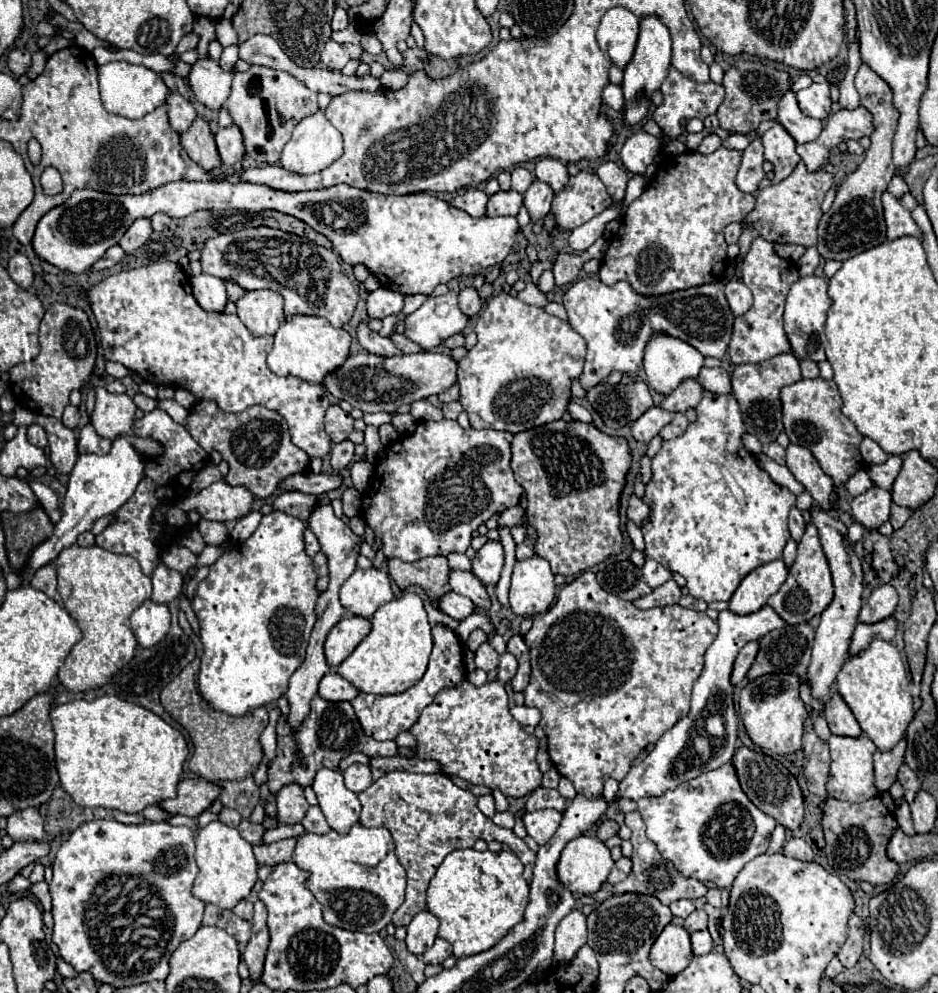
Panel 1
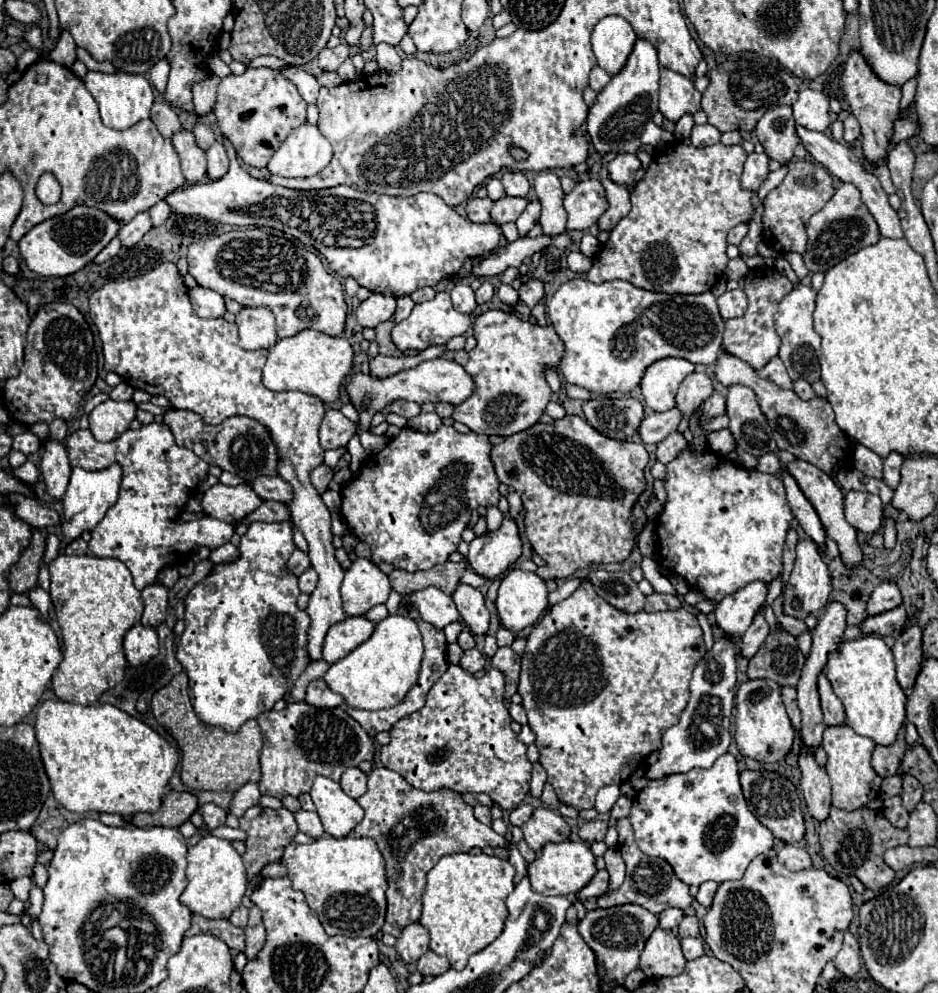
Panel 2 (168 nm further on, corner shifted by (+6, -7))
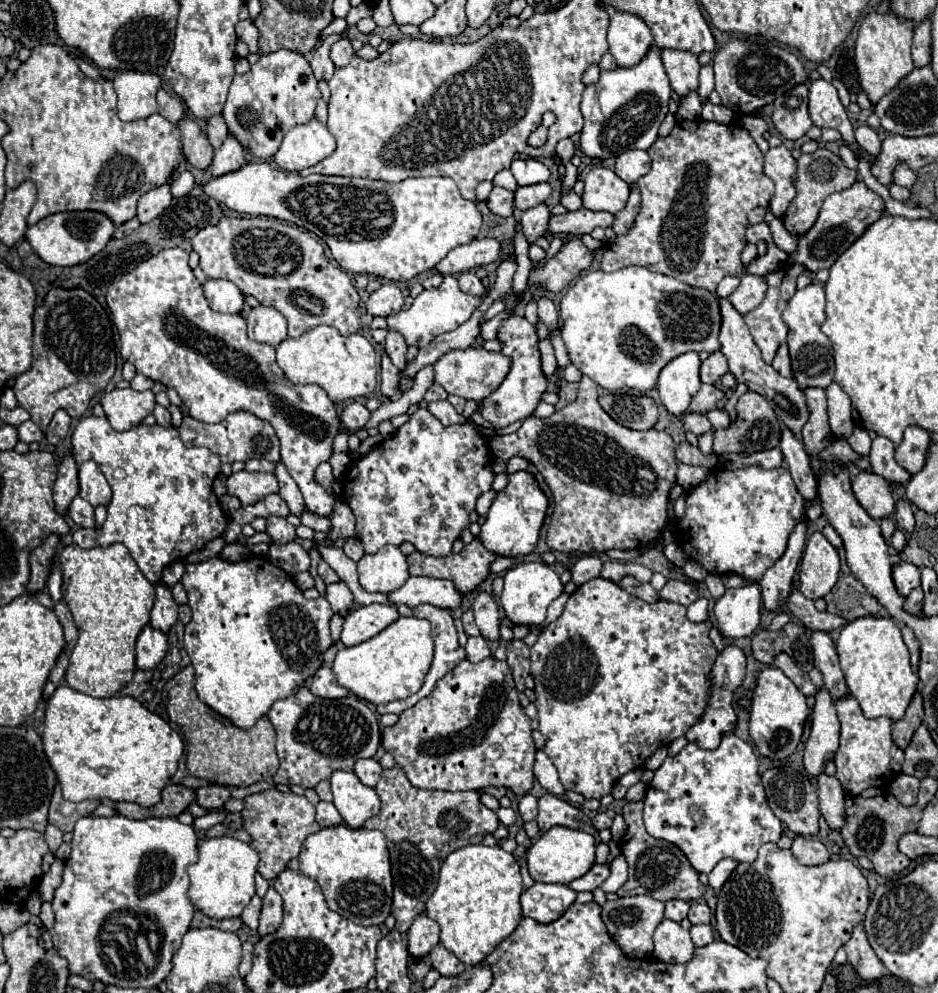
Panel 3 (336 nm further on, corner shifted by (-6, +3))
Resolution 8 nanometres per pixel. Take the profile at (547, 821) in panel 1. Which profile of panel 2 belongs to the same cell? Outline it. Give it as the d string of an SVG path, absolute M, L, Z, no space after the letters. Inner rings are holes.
M536 808L530 820L522 826L522 832L526 844L534 852L540 852L548 842L568 840L570 826L558 812L552 812L548 808Z

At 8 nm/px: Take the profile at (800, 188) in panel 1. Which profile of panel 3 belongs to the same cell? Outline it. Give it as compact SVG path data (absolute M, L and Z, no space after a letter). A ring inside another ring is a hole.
M818 148L812 154L802 154L798 158L798 174L796 174L798 196L790 202L786 214L782 216L786 230L794 236L802 236L804 232L808 232L818 218L818 212L820 212L820 206L822 206L824 198L830 196L832 192L840 192L840 190L850 188L858 180L856 176L858 176L856 170L846 168L844 162L840 160L840 156L826 150L826 148Z

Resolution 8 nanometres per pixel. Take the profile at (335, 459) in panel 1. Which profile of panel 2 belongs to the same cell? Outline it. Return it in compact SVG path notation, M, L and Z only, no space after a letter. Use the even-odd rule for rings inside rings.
M318 466L314 472L312 472L312 484L314 484L314 488L322 494L324 490L326 490L326 486L328 486L328 482L332 480L332 476L334 476L334 470L330 468L330 466Z

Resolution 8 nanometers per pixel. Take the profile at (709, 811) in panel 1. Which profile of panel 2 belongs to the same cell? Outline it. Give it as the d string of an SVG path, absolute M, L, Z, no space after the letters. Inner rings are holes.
M732 754L720 756L708 770L694 768L688 774L652 780L634 798L630 822L644 854L664 858L684 884L696 886L706 880L722 884L742 878L752 858L768 852L774 842L774 834L746 806Z

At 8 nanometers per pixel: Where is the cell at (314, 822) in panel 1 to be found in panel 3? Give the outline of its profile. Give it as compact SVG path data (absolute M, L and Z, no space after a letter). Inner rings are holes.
M318 802L316 804L316 822L320 824L320 826L336 826L336 824L340 824L342 822L342 816L340 816L340 812L336 810L336 806L334 804L330 804L330 802Z

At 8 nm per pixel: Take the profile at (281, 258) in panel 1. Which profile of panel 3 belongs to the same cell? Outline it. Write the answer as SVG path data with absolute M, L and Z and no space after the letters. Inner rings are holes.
M224 216L216 226L202 228L192 238L192 250L200 256L200 268L204 270L206 278L224 278L236 284L244 296L254 296L262 306L272 306L282 312L288 320L288 336L298 338L300 334L316 328L316 326L332 326L342 336L354 334L360 330L358 320L358 302L360 296L352 286L352 278L332 264L324 256L324 244L312 236L310 232L288 226L288 222L278 218L232 218Z

